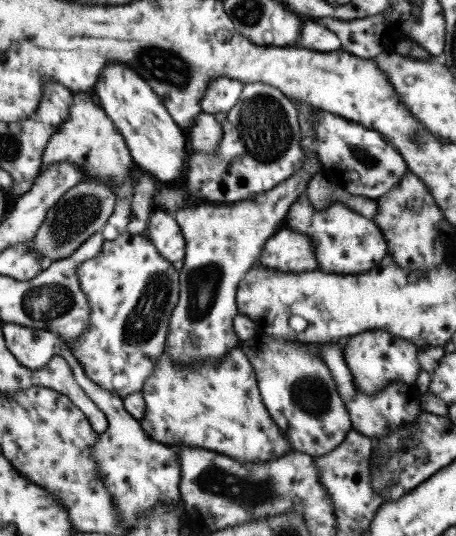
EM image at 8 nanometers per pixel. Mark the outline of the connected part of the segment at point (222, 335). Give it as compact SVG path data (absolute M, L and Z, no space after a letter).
M295 101L294 106L297 110L299 133L301 133L299 145L301 145L303 153L306 153L304 164L299 172L295 172L287 180L281 181L275 188L266 192L253 193L253 196L236 202L213 205L204 202L205 205L187 206L173 213L184 240L184 256L180 264L177 265L178 300L168 319L168 332L163 351L163 355L169 356L173 363L191 365L193 362L203 362L204 364L209 362L212 364L218 362L227 350L238 347L239 339L234 334L233 326L233 319L238 314L235 303L236 287L243 276L252 268L252 265L257 262L267 239L282 227L282 221L289 211L289 206L296 201L301 192L305 191L308 180L322 167L313 147L315 136L313 136L313 126L311 126L311 117L317 113L317 110L308 104L303 104L302 101Z

